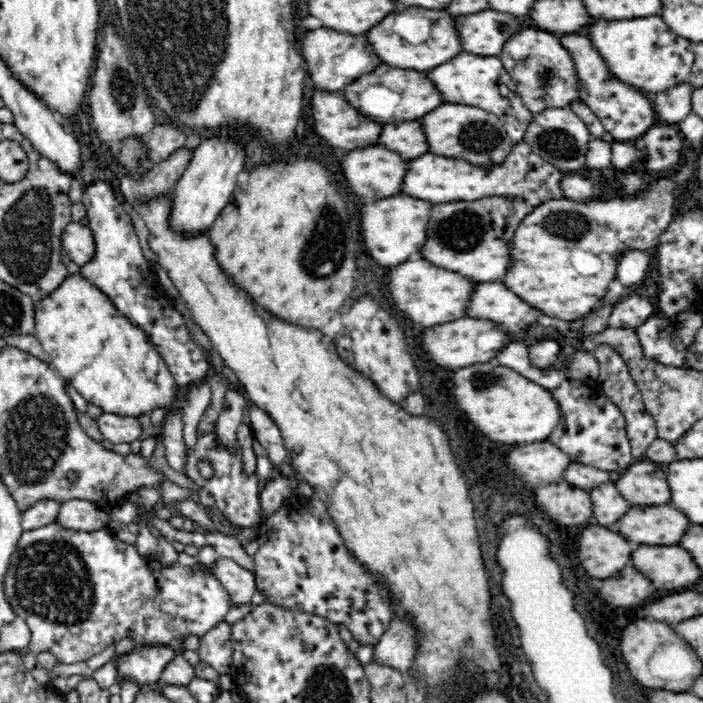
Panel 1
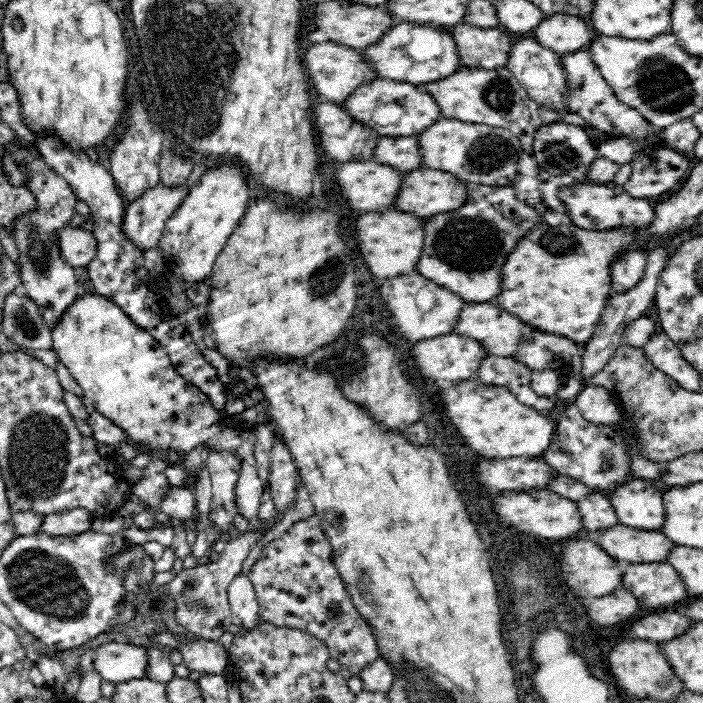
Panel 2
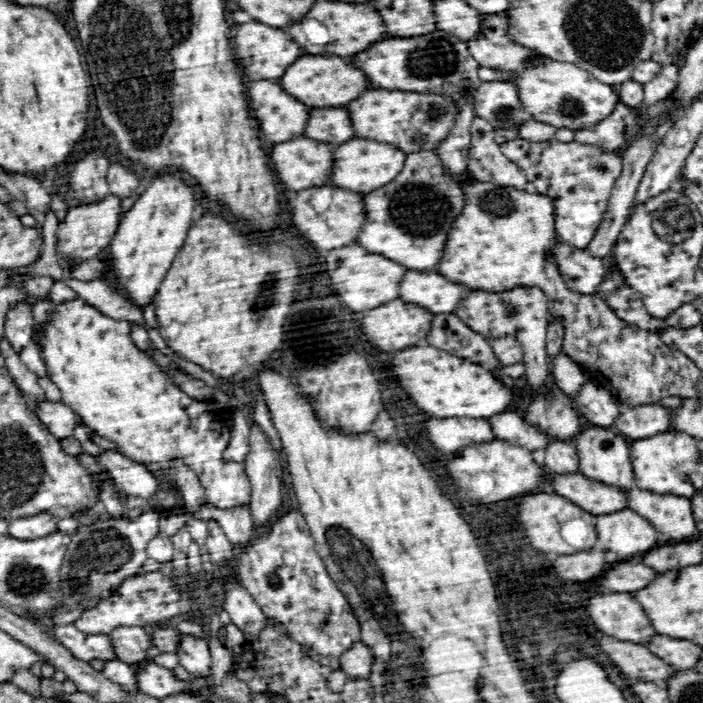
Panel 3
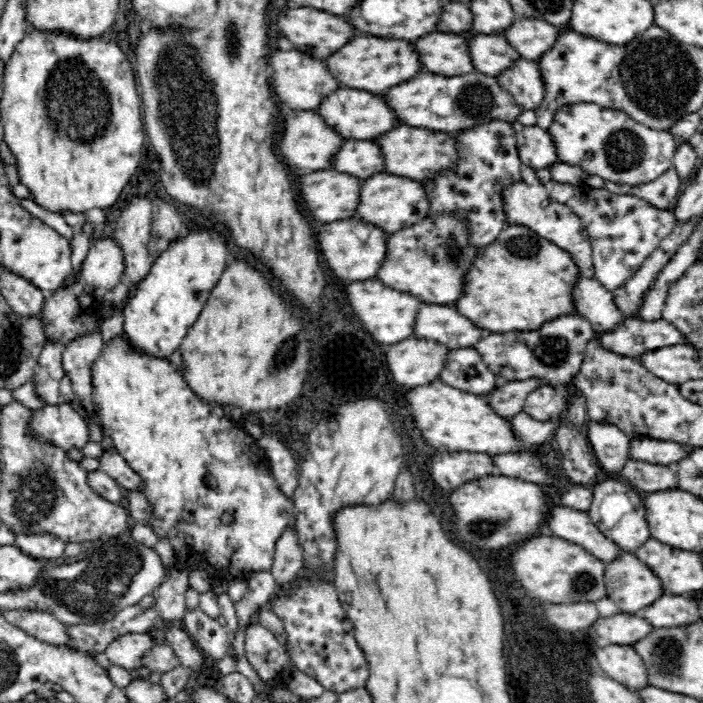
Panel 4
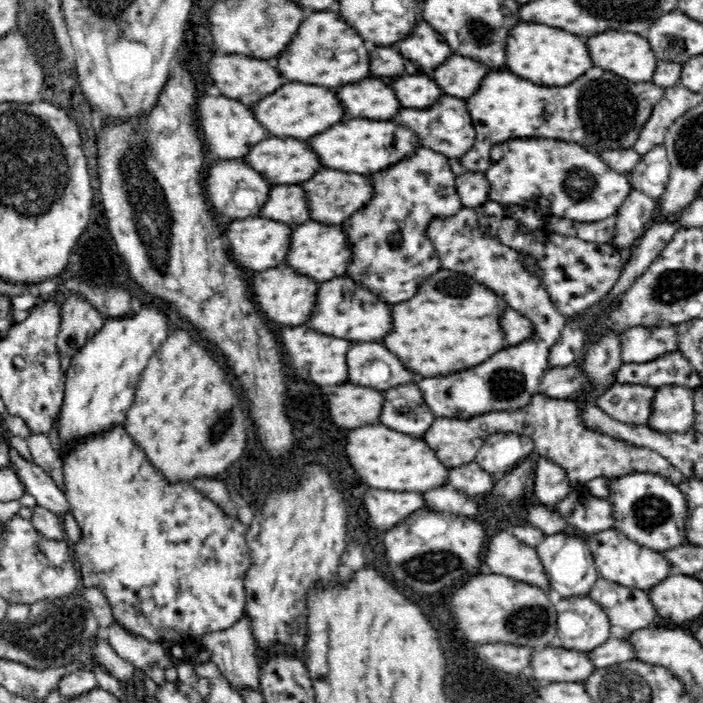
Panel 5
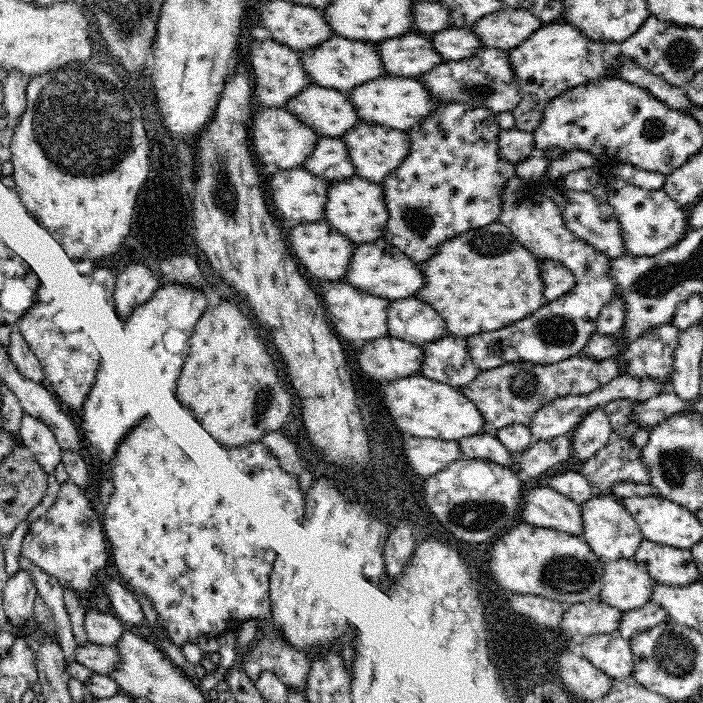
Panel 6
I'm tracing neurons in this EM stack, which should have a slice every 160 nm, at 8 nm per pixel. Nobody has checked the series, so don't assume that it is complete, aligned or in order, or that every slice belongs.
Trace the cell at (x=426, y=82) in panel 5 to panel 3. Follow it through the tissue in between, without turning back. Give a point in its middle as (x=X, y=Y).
(x=452, y=16)

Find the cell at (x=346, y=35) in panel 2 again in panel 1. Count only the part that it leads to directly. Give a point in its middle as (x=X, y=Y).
(x=343, y=10)

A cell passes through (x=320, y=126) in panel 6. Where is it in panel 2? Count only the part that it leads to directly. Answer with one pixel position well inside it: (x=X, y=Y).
(x=373, y=104)

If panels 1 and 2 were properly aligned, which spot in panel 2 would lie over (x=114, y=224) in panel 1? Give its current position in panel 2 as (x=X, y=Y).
(x=127, y=225)

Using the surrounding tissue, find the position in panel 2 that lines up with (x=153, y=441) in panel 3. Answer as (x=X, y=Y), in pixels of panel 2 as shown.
(x=179, y=457)

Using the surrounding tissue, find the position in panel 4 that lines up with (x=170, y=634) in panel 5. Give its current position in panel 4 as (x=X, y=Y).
(x=214, y=589)

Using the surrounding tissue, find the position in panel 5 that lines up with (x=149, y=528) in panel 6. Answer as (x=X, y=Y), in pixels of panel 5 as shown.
(x=113, y=566)

